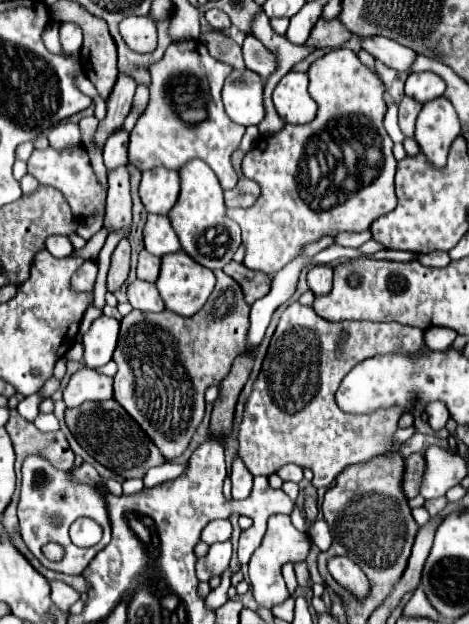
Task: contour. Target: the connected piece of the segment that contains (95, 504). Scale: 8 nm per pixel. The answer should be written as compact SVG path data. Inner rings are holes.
M31 455L23 461L23 483L21 483L21 497L19 497L19 523L21 523L21 537L25 541L25 545L29 547L29 551L51 571L59 571L59 573L67 573L67 575L81 575L85 571L85 567L89 565L89 561L97 555L97 551L101 551L109 541L111 541L111 521L109 521L109 513L107 513L107 487L103 483L99 485L87 485L87 483L75 483L71 479L69 471L61 471L55 469L45 457L39 455ZM53 515L61 515L63 517L63 525L61 527L53 527L49 523L49 517ZM77 517L91 517L95 519L101 527L103 527L103 539L89 549L81 549L77 545L71 543L69 539L69 525L77 519ZM49 541L55 541L59 545L65 547L65 557L59 563L51 563L43 557L41 547Z

